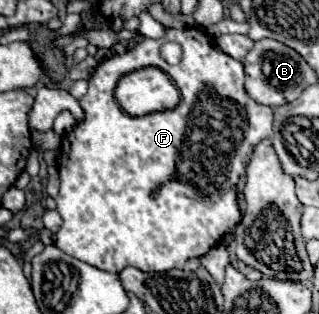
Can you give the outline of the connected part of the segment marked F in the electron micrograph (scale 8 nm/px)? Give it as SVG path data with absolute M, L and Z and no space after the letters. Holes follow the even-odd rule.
M186 27L186 29L166 29L164 37L160 39L142 39L138 41L132 49L128 49L124 55L112 55L108 57L104 63L100 63L96 67L96 71L92 73L90 81L88 81L88 91L86 95L78 101L80 107L84 109L84 119L78 121L74 125L74 129L70 131L70 135L66 135L62 139L62 147L60 147L60 153L64 153L62 161L58 163L58 173L60 173L60 193L56 197L56 203L58 203L58 213L62 215L62 225L56 233L56 247L60 251L64 251L66 255L72 255L92 267L98 267L102 271L120 271L122 267L136 267L136 269L142 269L142 271L150 271L150 273L162 273L162 271L170 271L170 269L182 269L184 263L192 257L202 257L206 255L218 241L224 233L232 231L234 225L240 221L240 211L238 211L238 205L236 205L236 193L232 195L232 191L236 189L236 183L240 181L240 177L244 175L246 171L246 165L252 157L252 151L254 147L266 139L266 137L272 137L272 107L264 107L260 103L256 103L246 91L244 91L244 65L238 61L238 59L232 59L230 55L224 55L224 51L220 51L210 35L202 29L202 27ZM166 41L176 41L182 45L182 61L178 65L168 65L162 57L160 57L160 45L166 43ZM140 67L158 67L162 69L164 73L168 73L168 77L172 79L172 83L178 87L180 91L180 103L174 107L174 109L168 109L168 111L158 111L158 113L150 113L150 115L144 115L144 117L132 117L122 111L116 97L114 97L114 89L116 89L116 83L118 83L118 75L126 75L132 71L140 69Z

